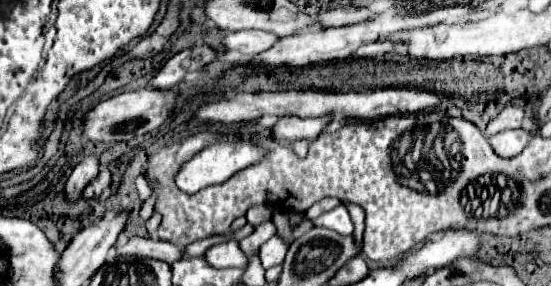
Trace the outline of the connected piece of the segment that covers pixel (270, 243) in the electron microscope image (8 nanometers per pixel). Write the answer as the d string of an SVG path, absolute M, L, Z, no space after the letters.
M279 234L271 236L271 238L259 248L259 258L261 258L263 268L267 270L267 268L271 268L271 266L279 266L279 264L283 262L285 254L287 254L287 248L289 248L289 242L287 242L283 236L279 236Z

